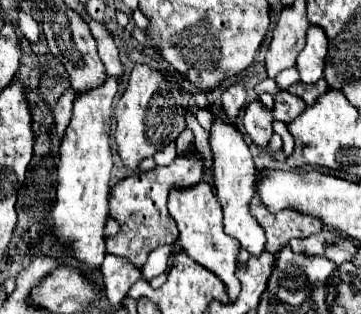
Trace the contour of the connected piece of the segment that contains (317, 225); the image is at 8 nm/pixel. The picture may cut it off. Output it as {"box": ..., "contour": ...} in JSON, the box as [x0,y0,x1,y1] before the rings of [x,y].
{"box":[251,196,323,254],"contour":[[[257,196],[253,198],[251,214],[257,218],[261,228],[265,230],[267,252],[273,252],[273,254],[277,254],[277,250],[285,246],[285,242],[293,238],[307,238],[311,234],[321,232],[323,228],[321,222],[317,222],[317,218],[309,218],[293,210],[285,210],[281,214],[269,214],[265,206],[261,206],[261,200]]]}

